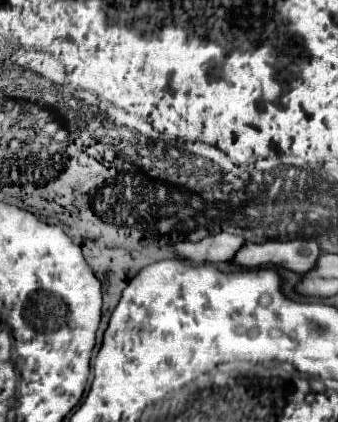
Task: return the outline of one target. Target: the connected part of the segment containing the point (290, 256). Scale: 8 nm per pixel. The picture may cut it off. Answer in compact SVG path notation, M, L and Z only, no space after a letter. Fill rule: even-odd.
M269 240L263 244L247 242L243 248L239 248L231 260L235 266L243 268L259 268L259 266L279 266L297 274L303 274L315 264L315 258L321 254L319 246L315 242L307 240Z

